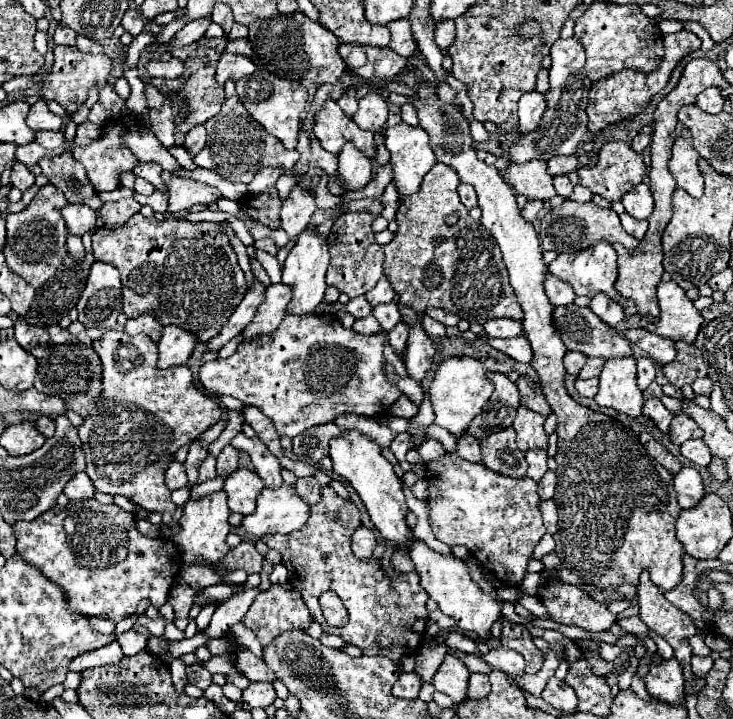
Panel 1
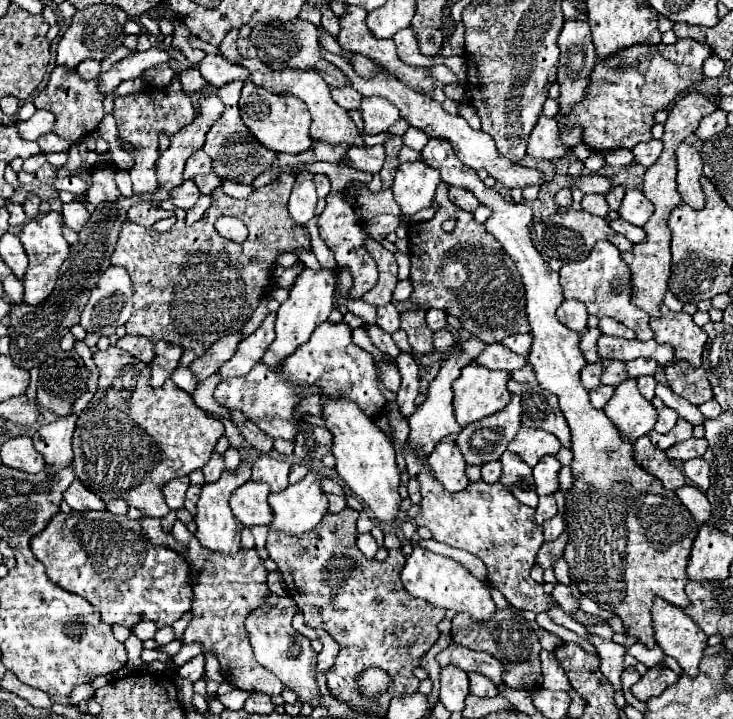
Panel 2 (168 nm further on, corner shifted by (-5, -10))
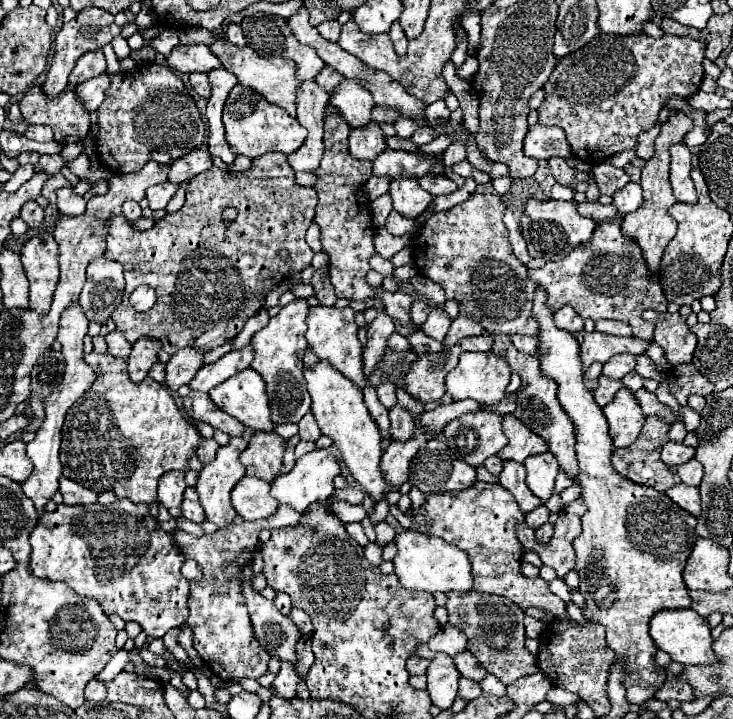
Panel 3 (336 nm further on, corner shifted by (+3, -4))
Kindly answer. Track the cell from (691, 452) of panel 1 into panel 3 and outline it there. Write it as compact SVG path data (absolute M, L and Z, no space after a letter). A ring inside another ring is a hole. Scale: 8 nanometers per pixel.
M696 458L688 460L688 464L682 464L678 468L678 476L684 484L690 484L690 486L700 486L702 482L702 476L704 476L704 468L700 466L700 462Z

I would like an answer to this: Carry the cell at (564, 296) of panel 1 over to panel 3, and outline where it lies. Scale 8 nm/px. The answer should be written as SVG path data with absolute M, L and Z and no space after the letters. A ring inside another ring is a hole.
M560 308L558 312L554 312L554 322L558 328L574 334L584 330L584 320L580 316L576 316L576 312L572 312L572 308Z

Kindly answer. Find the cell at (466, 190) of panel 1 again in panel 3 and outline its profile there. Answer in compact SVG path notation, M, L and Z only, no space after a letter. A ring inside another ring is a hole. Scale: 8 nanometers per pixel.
M426 174L426 176L422 176L422 178L418 180L418 184L420 184L426 192L430 192L432 196L452 194L452 192L456 190L456 184L454 184L450 178L446 178L446 176L430 176L430 174Z

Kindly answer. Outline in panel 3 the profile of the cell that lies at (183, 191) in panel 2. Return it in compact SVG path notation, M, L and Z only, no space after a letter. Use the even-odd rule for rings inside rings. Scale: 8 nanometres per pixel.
M170 182L156 184L156 186L148 188L146 198L148 198L148 202L150 202L150 204L148 204L150 210L164 210L166 204L168 204L168 200L176 194L176 190L178 190L178 186L170 184Z

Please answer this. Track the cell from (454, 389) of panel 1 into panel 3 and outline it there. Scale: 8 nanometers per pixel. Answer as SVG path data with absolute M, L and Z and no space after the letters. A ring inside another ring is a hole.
M462 352L458 366L446 376L446 392L454 396L454 400L472 398L480 404L496 404L506 396L506 388L510 384L510 368L502 356L494 352Z

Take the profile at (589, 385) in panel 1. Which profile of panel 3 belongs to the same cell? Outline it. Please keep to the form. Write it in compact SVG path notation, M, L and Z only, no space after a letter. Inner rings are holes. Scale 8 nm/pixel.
M600 376L600 386L598 390L594 390L594 398L600 406L606 406L614 400L616 392L622 388L624 384L620 380L612 380L612 378L606 378L606 376Z

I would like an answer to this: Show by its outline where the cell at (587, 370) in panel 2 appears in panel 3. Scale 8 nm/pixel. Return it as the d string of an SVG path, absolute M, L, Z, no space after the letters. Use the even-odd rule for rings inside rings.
M592 364L586 372L584 372L584 384L590 390L598 388L598 376L602 374L602 364Z

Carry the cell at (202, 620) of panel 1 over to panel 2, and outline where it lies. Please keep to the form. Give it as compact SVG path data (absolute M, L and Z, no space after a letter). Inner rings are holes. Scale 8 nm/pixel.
M214 652L206 654L206 676L208 676L208 680L206 680L206 684L208 684L208 698L212 698L212 696L216 696L216 690L218 690L218 686L224 680L222 674L220 674L220 664L218 664Z

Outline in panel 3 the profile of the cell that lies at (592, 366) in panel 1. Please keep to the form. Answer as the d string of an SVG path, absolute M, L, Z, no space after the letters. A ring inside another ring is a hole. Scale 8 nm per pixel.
M616 354L612 360L604 364L604 376L612 376L616 380L622 380L628 372L636 368L636 356L634 354Z

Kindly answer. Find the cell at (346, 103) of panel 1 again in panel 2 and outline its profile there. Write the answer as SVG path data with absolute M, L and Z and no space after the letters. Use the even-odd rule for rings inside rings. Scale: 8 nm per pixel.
M352 86L346 88L332 88L332 98L342 106L344 110L356 110L362 102L362 94L358 94Z

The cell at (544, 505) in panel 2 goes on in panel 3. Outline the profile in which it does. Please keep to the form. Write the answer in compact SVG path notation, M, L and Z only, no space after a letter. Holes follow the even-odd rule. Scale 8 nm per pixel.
M542 504L542 506L538 506L536 510L532 510L530 514L526 514L526 524L528 524L532 530L536 530L536 528L540 528L542 524L548 522L548 516L550 516L550 510Z

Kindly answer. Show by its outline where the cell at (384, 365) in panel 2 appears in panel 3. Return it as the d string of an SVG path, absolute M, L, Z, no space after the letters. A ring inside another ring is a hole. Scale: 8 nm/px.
M380 384L378 386L378 398L386 410L390 410L396 404L396 388L394 384Z

